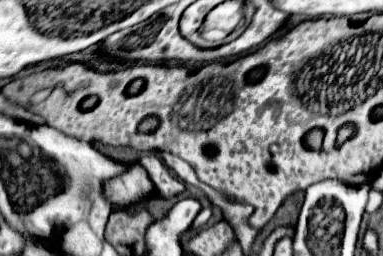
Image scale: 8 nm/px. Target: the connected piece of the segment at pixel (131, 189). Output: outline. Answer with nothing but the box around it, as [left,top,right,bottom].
[103,162,155,208]

